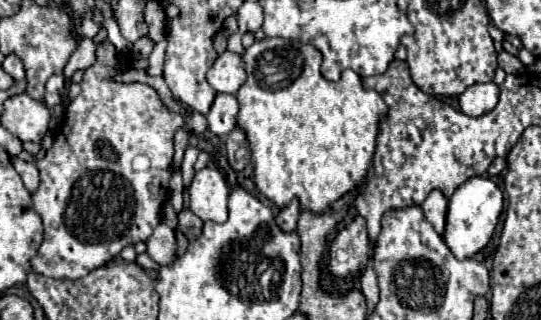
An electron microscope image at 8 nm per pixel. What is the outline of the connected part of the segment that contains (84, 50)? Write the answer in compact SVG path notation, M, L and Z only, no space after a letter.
M81 38L79 46L77 46L75 52L71 55L63 70L65 81L70 80L78 70L85 70L85 68L92 66L93 62L95 62L95 52L96 45L93 40L91 38Z

